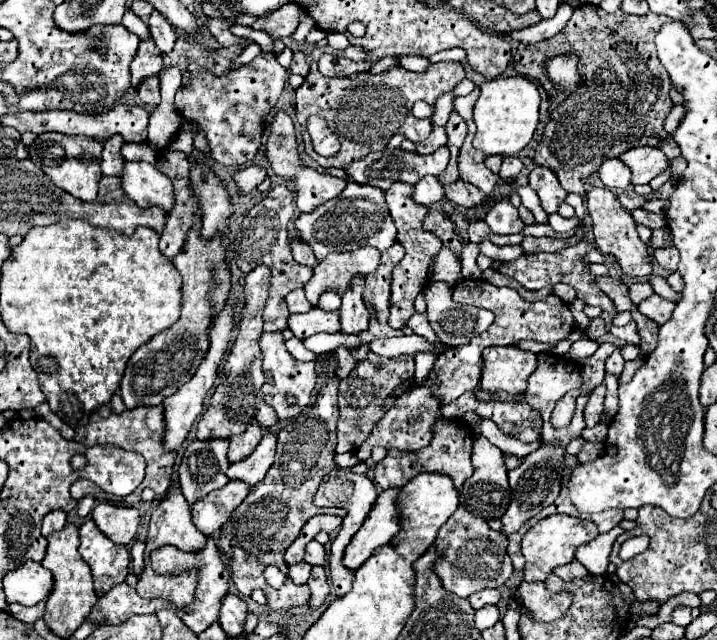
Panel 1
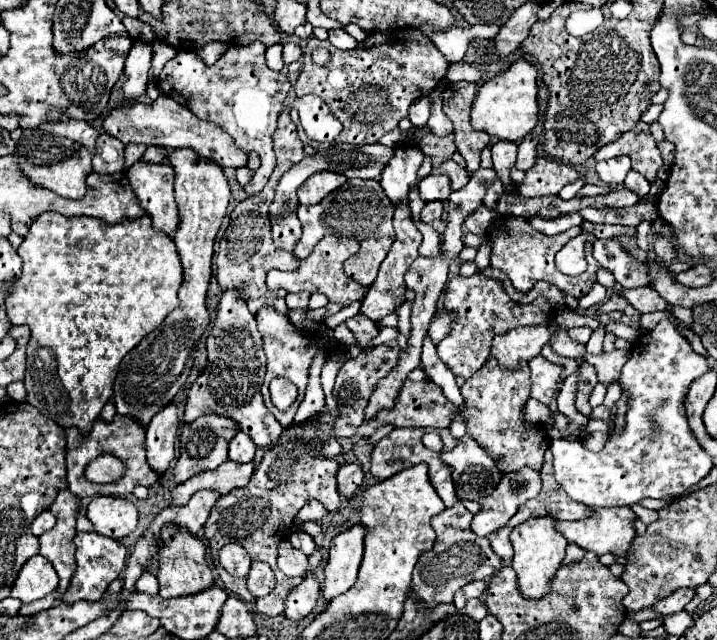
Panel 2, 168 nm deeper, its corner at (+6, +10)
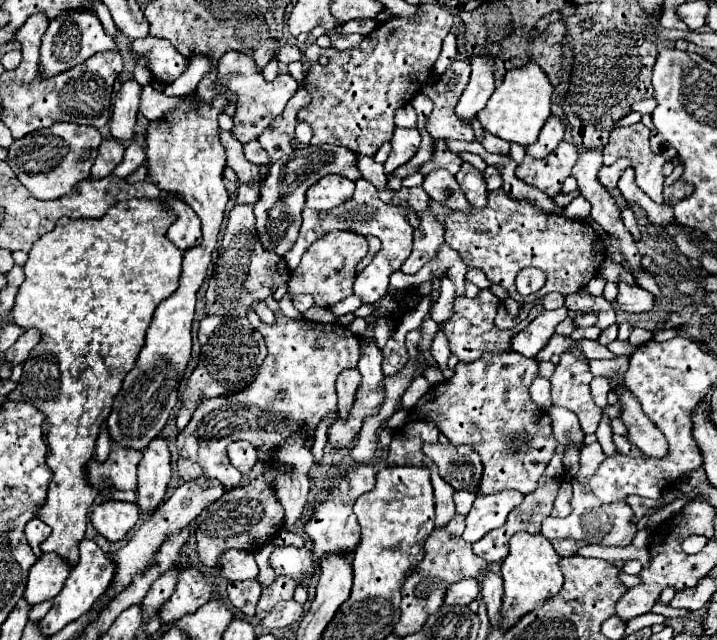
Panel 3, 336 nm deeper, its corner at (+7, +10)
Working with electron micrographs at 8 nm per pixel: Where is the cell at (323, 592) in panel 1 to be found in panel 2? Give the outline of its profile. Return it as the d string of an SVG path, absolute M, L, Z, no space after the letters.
M309 572L303 582L291 590L291 594L285 600L285 616L289 620L301 620L305 618L317 604L321 594L321 584L317 580L315 572Z

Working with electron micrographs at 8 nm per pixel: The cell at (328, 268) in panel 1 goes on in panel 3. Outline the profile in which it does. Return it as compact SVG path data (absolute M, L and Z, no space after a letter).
M334 230L316 240L304 254L300 266L294 270L294 276L290 278L288 292L290 294L312 294L316 306L330 308L336 302L348 298L354 294L354 278L356 278L356 266L358 262L368 254L368 242L364 236L356 232L346 230Z

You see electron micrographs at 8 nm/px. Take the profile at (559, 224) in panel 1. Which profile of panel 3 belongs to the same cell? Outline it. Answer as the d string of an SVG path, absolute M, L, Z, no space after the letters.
M484 132L482 146L484 146L488 152L492 152L492 154L504 154L504 156L506 156L506 154L510 152L510 142L506 142L506 140L502 140L502 138L496 138L496 136L488 134L488 132Z

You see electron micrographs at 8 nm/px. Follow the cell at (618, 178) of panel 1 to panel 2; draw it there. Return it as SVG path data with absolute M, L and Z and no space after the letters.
M617 156L611 160L603 160L595 164L595 172L599 176L601 182L609 184L609 186L619 186L623 184L627 172L631 170L631 160L629 156Z

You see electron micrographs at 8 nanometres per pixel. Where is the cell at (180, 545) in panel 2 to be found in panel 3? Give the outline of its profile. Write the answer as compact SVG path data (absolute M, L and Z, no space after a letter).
M188 566L180 572L176 592L160 610L160 624L172 624L180 620L184 614L196 612L210 600L210 592L214 586L214 578L204 576L198 568Z

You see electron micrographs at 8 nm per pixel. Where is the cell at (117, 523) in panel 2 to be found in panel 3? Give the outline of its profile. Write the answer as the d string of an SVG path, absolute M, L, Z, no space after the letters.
M106 500L94 508L92 526L106 540L116 542L116 540L122 540L134 528L134 524L138 522L138 516L140 516L140 510L134 502Z

